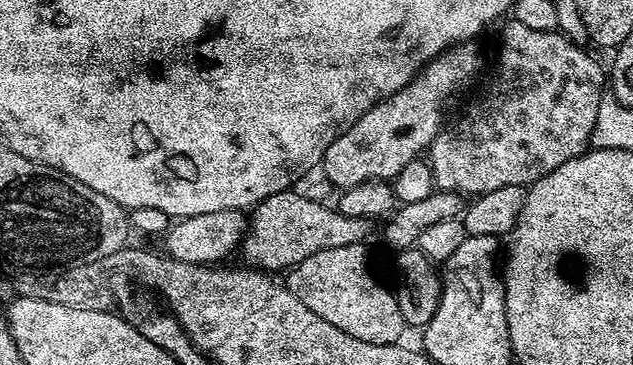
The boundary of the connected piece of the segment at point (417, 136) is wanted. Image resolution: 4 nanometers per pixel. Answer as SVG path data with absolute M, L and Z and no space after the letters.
M471 41L441 51L432 62L427 63L418 72L417 77L411 83L404 85L404 89L400 89L392 97L380 101L372 109L368 109L368 113L364 113L364 117L360 117L360 121L352 124L339 139L332 141L332 145L328 145L320 164L320 171L326 174L327 181L332 186L338 187L337 189L355 187L364 181L373 179L393 181L400 173L400 169L404 169L404 165L408 165L408 161L419 158L429 148L433 139L444 129L442 118L446 115L446 106L449 105L450 98L457 91L464 90L469 83L475 81L482 67L482 55L476 46L478 45Z

